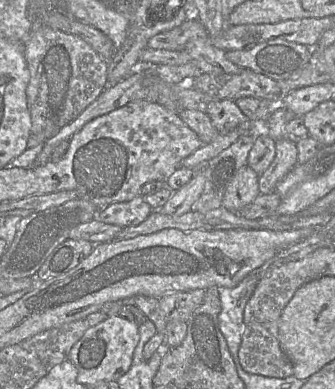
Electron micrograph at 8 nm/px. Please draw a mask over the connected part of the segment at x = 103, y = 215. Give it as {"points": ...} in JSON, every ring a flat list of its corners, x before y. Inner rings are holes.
{"points":[[139,195,130,201,113,203,100,209,95,218,125,228,142,223,152,210,144,196]]}

